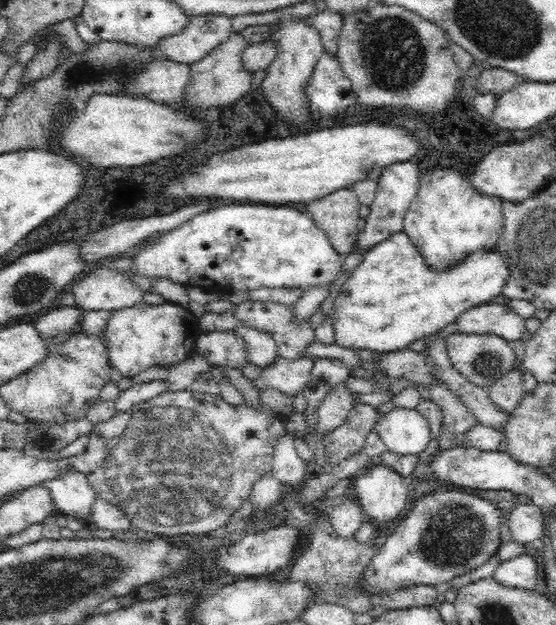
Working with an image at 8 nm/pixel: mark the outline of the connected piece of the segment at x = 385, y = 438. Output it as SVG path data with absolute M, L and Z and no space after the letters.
M416 408L387 409L379 413L374 430L392 454L418 456L430 441L429 424Z

